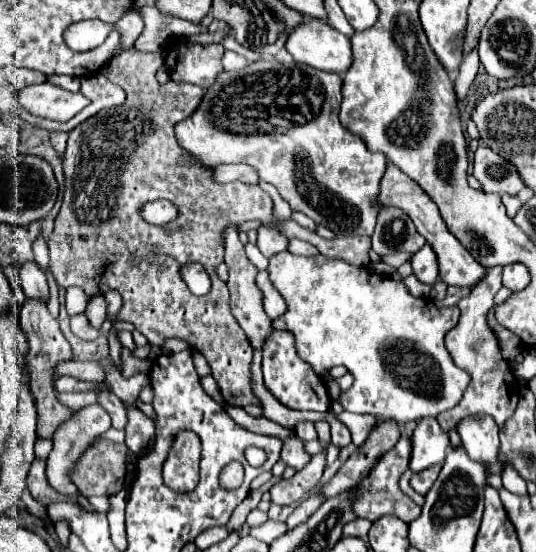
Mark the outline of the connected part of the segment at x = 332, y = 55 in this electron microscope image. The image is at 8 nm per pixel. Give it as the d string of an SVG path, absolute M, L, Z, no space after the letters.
M316 18L302 22L290 34L286 50L298 64L308 64L322 72L344 74L354 62L350 40Z

